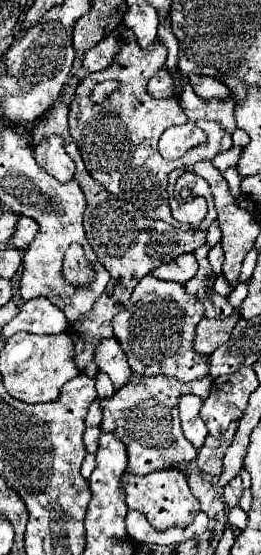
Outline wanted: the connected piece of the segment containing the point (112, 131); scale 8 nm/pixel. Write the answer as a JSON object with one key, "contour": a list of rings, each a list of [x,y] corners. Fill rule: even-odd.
{"contour":[[[123,25],[119,31],[119,51],[113,63],[103,71],[89,73],[79,83],[73,103],[69,105],[69,131],[79,145],[91,177],[109,193],[133,203],[137,209],[141,209],[141,129],[171,127],[189,121],[177,99],[153,99],[147,93],[147,81],[165,67],[165,59],[167,47],[161,39],[155,39],[149,49],[143,49],[133,31]],[[109,79],[119,83],[117,91],[113,91],[103,103],[93,103],[93,87]]]}

